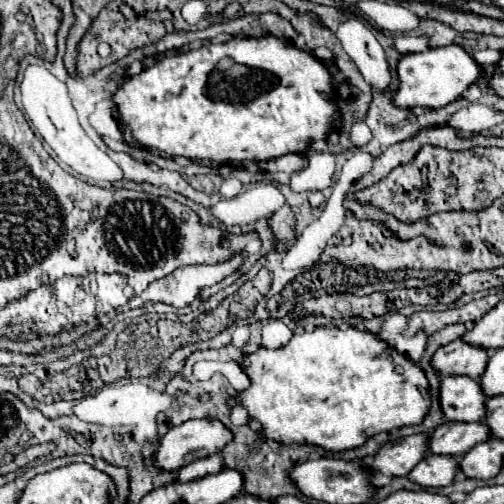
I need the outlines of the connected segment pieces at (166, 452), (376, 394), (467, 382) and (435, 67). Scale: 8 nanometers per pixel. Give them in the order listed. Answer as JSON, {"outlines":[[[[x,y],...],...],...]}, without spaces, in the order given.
{"outlines":[[[[220,419],[186,421],[178,427],[172,427],[162,437],[162,441],[158,443],[158,447],[154,451],[154,461],[156,461],[156,467],[160,467],[160,469],[178,471],[180,467],[184,467],[196,459],[204,459],[204,457],[212,457],[212,455],[220,453],[230,441],[232,441],[232,431]]],[[[316,327],[312,333],[296,331],[284,349],[260,347],[256,353],[246,355],[242,369],[252,385],[238,393],[236,401],[250,411],[252,419],[262,423],[266,439],[282,441],[284,445],[312,443],[326,451],[354,449],[382,431],[422,423],[432,405],[424,369],[378,335],[354,327]]],[[[466,375],[442,377],[440,403],[444,417],[450,421],[472,421],[486,417],[486,395],[482,385]]],[[[460,45],[436,47],[424,53],[404,55],[398,61],[398,77],[400,87],[396,91],[396,105],[414,109],[414,107],[446,107],[462,97],[462,93],[474,85],[480,77],[484,77],[482,67],[474,61],[470,53],[466,53]]]]}

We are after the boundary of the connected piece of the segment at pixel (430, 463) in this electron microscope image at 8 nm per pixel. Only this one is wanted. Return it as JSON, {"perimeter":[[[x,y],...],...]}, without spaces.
{"perimeter":[[[428,455],[424,463],[418,463],[410,471],[410,481],[418,483],[420,487],[446,487],[454,481],[460,471],[460,463],[452,455]]]}

